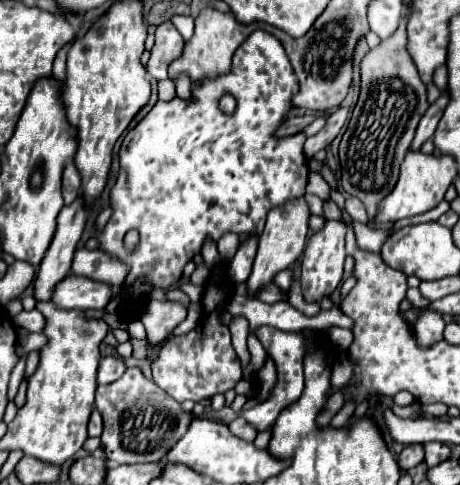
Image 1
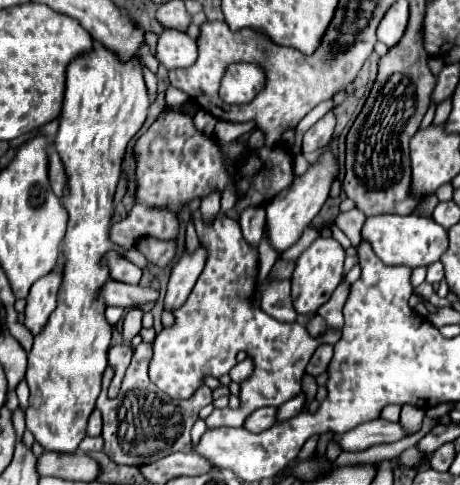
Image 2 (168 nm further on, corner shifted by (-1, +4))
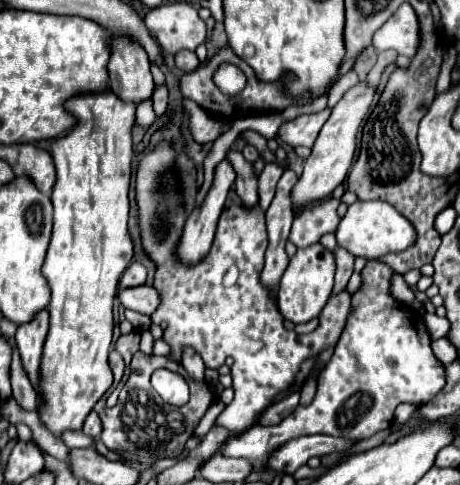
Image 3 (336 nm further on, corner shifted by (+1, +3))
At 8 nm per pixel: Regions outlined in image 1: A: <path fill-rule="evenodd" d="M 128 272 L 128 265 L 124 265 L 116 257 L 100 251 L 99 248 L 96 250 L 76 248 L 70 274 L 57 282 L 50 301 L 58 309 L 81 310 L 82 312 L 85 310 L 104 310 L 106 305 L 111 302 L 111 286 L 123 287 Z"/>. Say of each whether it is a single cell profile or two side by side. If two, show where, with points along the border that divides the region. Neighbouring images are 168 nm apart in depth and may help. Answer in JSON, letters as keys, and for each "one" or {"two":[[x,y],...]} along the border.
{"A":{"two":[[70,274],[104,281],[110,286]]}}

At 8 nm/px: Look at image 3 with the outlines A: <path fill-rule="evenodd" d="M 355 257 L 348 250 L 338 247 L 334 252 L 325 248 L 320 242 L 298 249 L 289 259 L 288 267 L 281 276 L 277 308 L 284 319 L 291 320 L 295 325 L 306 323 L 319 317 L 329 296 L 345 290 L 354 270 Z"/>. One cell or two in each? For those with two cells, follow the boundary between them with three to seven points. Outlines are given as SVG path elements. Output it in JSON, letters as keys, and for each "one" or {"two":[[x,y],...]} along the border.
{"A":{"two":[[334,252],[336,266],[333,292]]}}

